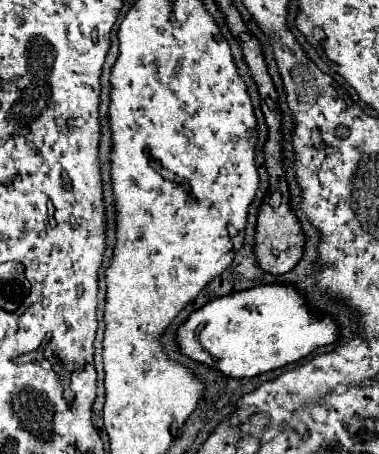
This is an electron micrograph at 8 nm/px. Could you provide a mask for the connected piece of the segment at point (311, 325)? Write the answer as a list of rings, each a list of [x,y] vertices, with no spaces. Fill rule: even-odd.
[[[272,284],[210,300],[176,330],[176,344],[180,354],[214,368],[224,378],[242,380],[298,362],[316,348],[332,344],[336,336],[336,322],[308,310],[296,288]]]

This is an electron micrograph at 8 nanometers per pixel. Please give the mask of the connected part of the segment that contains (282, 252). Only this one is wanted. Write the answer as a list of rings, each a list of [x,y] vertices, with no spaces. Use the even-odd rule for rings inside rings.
[[[296,216],[256,220],[254,256],[264,272],[286,274],[300,262],[302,248],[304,234]]]

